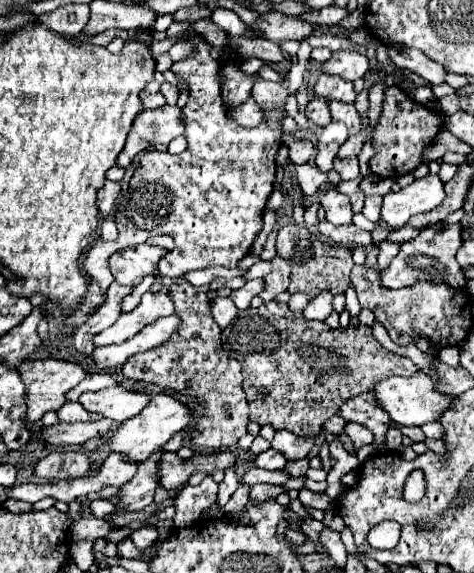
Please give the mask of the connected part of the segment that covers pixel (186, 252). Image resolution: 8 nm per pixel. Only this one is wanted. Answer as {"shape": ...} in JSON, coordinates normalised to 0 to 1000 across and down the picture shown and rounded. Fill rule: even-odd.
{"shape":[[[411,68],[416,92],[399,103],[365,110],[361,124],[386,138],[399,152],[395,183],[382,190],[390,197],[390,243],[395,260],[378,271],[361,271],[352,264],[306,264],[293,277],[293,288],[272,316],[272,344],[255,344],[247,351],[243,389],[251,400],[251,414],[238,424],[209,417],[184,438],[184,452],[175,459],[184,480],[209,494],[213,508],[222,511],[230,497],[243,490],[226,452],[259,435],[306,424],[319,410],[361,410],[369,421],[369,435],[348,445],[335,459],[335,480],[348,487],[378,487],[395,473],[407,469],[437,469],[445,462],[466,462],[496,469],[500,459],[530,438],[530,424],[546,410],[555,396],[555,365],[563,344],[576,333],[580,312],[580,271],[593,257],[593,211],[605,201],[597,190],[563,190],[555,201],[555,215],[542,222],[508,222],[483,201],[475,180],[466,180],[466,148],[454,138],[458,131],[458,106],[445,99],[445,79],[432,68]]]}

